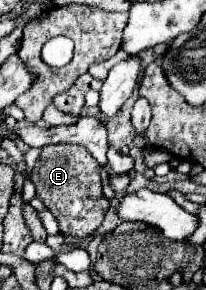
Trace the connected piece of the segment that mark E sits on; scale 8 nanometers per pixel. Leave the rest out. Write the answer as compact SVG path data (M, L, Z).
M59 143L54 146L42 146L40 158L36 160L30 180L36 186L36 196L42 204L56 216L60 232L72 238L88 238L104 220L110 202L102 194L100 184L102 166L94 156L77 144Z

